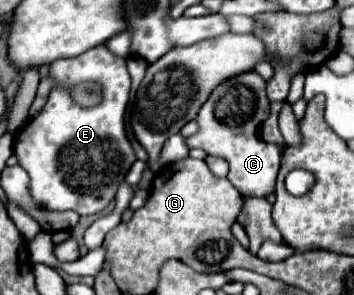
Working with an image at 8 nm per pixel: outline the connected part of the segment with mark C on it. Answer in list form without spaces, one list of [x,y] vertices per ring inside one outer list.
[[[256,71],[242,73],[214,89],[206,105],[202,105],[196,117],[200,129],[196,135],[188,137],[188,147],[200,147],[208,155],[226,159],[230,163],[228,181],[242,193],[242,197],[268,197],[274,193],[282,161],[282,147],[260,139],[260,125],[268,115],[270,101],[266,97],[266,81]]]

